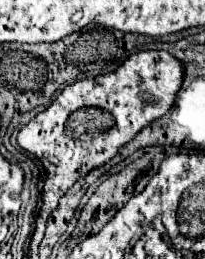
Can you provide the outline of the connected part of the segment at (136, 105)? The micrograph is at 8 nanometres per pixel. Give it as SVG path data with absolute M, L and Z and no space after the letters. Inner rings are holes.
M138 51L134 55L130 55L116 71L100 75L100 77L92 77L92 79L82 79L76 81L74 85L68 85L58 99L42 113L38 113L20 133L18 133L18 145L36 155L46 173L46 185L44 185L44 195L42 195L42 209L40 209L40 217L38 221L38 231L42 231L40 227L44 227L44 223L48 221L50 213L56 209L58 199L82 177L86 177L92 169L104 165L106 161L110 161L118 149L132 141L148 123L152 123L154 119L160 119L164 113L168 113L168 109L174 105L176 93L182 87L184 81L184 67L182 63L170 55L168 51Z

